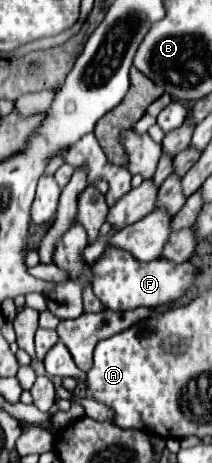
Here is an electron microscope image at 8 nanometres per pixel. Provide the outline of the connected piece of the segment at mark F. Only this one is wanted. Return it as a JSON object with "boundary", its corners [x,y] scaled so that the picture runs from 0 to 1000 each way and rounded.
{"boundary":[[[514,538],[448,572],[439,572],[439,590],[448,590],[448,603],[439,603],[439,633],[505,659],[505,667],[637,667],[656,659],[675,663],[741,663],[741,659],[769,659],[788,650],[816,650],[835,646],[844,637],[873,633],[873,624],[910,611],[910,598],[920,598],[920,577],[892,572],[892,568],[807,568],[807,564],[703,564],[703,568],[656,568],[637,564],[608,546],[590,542],[561,542],[561,538]]]}

